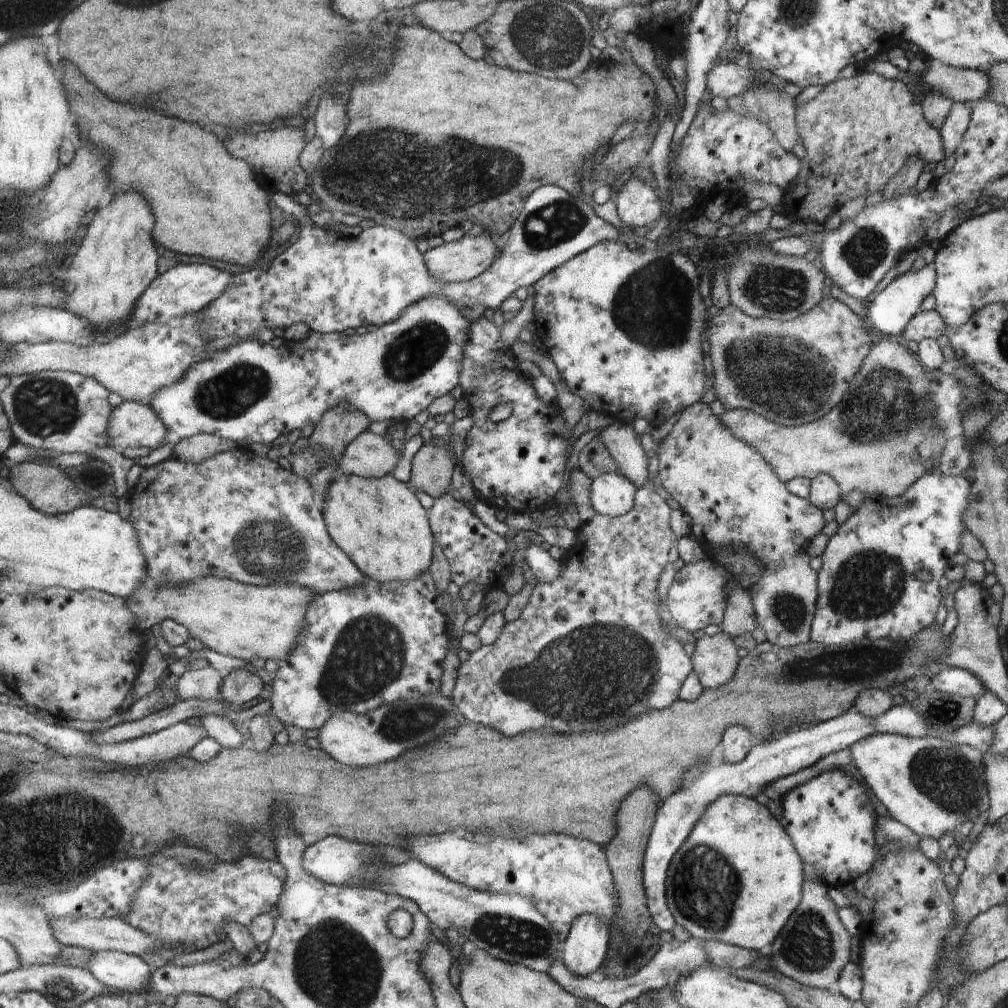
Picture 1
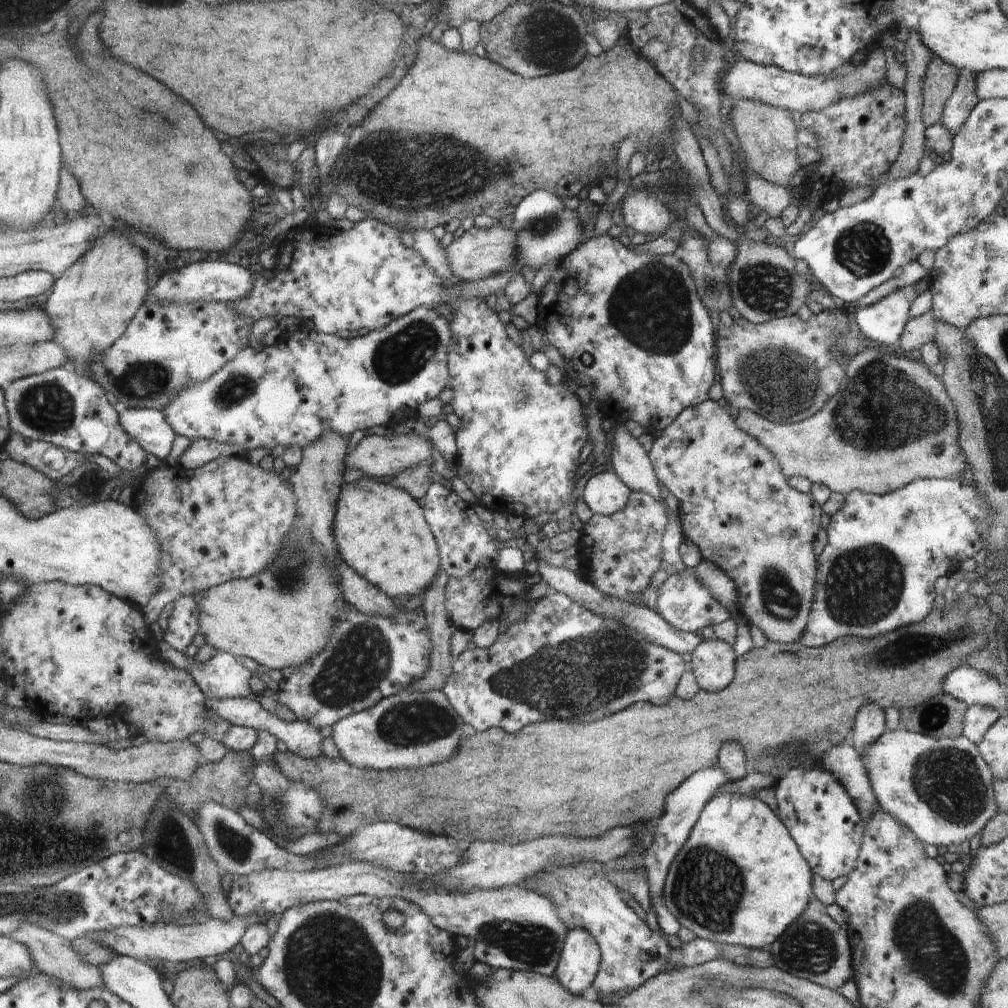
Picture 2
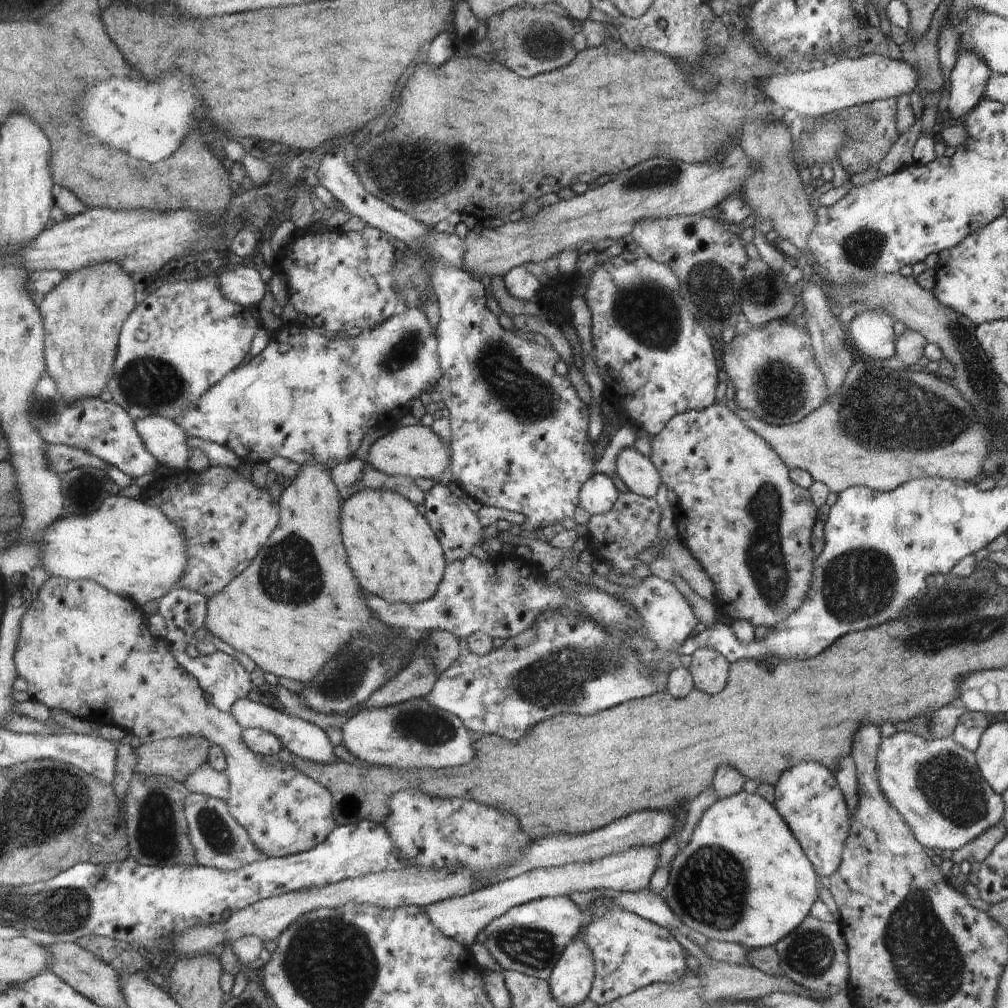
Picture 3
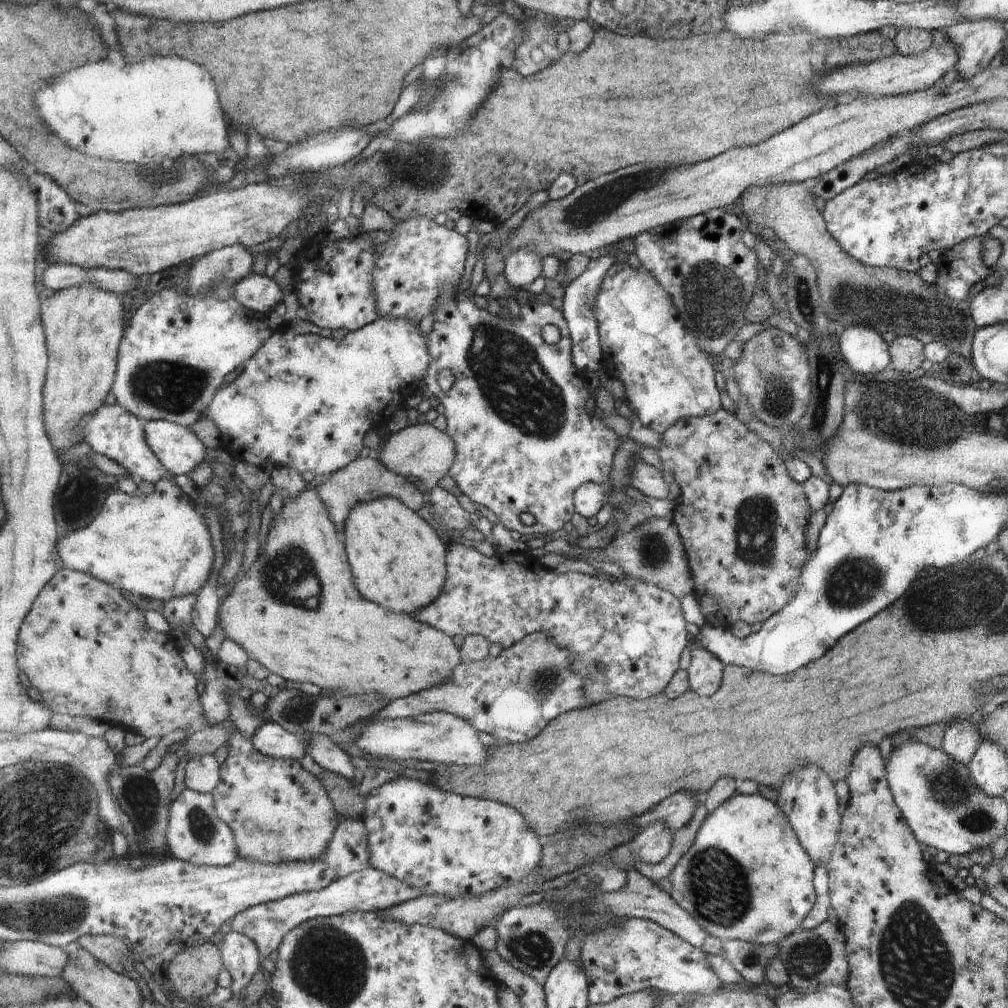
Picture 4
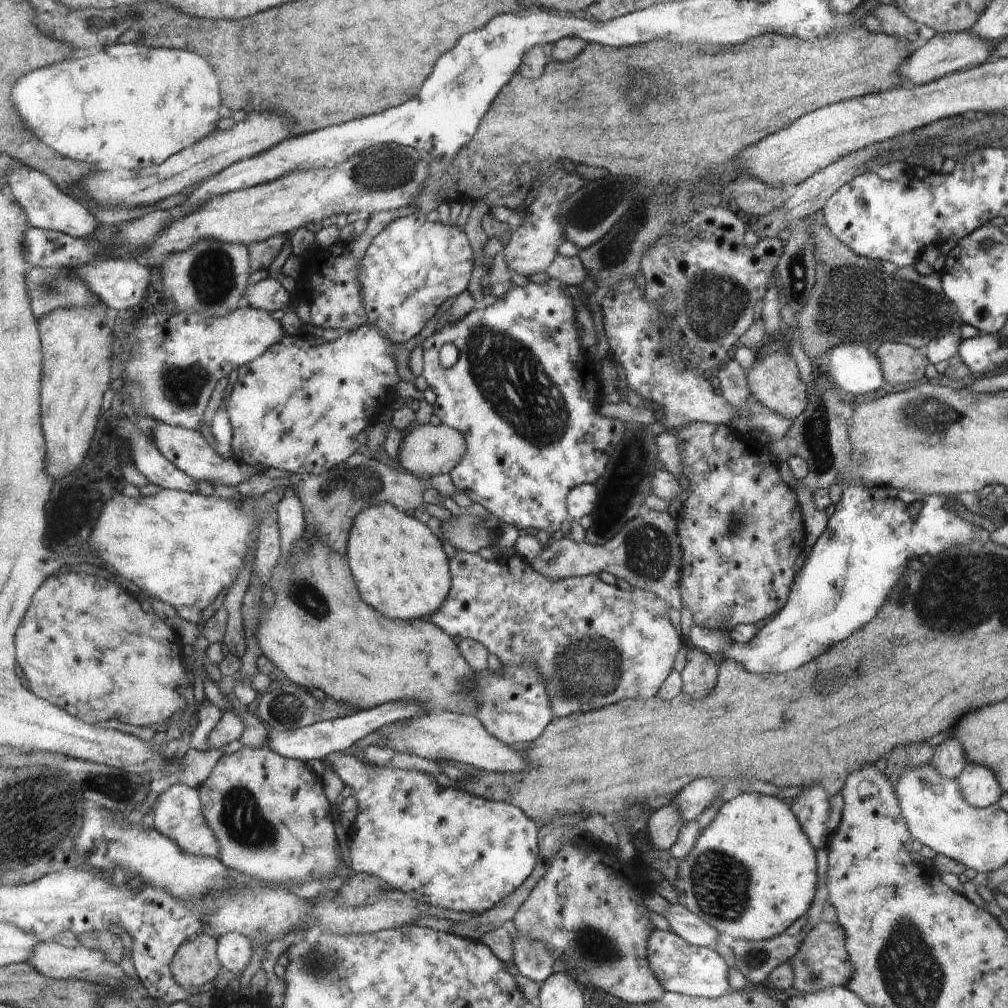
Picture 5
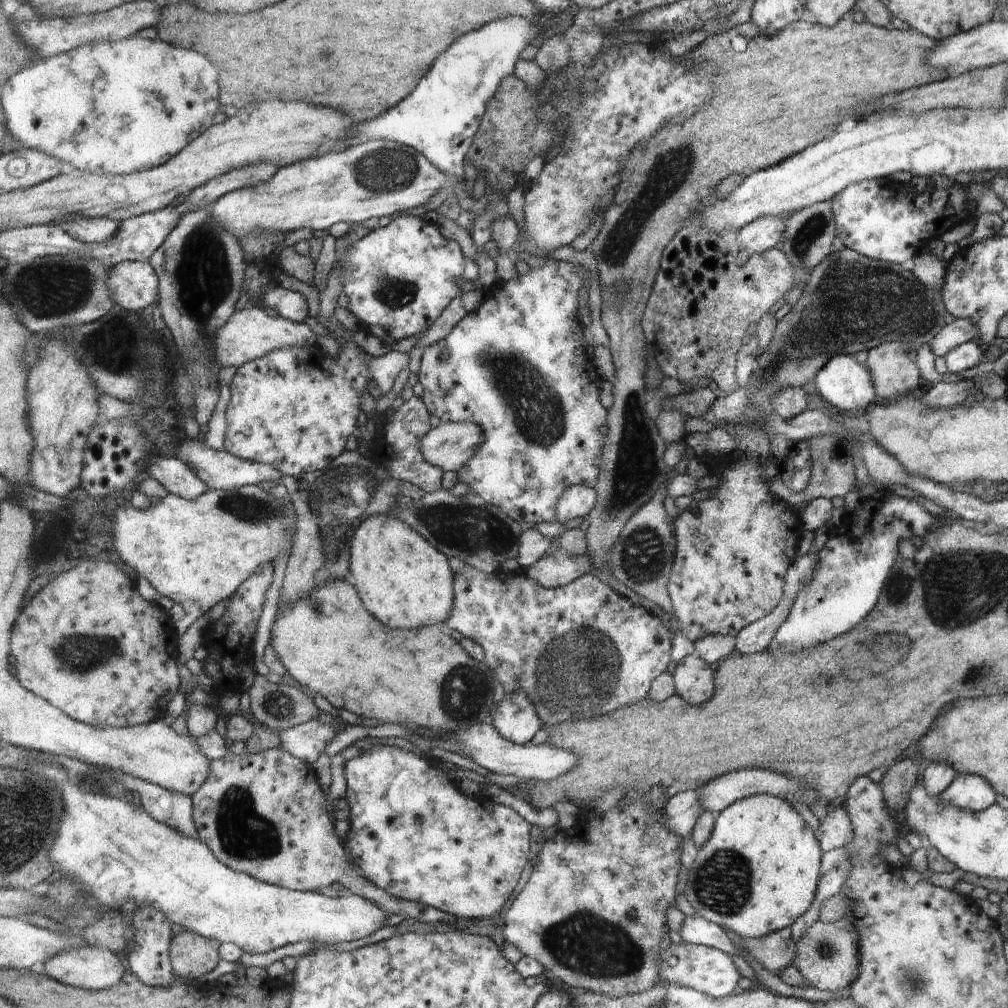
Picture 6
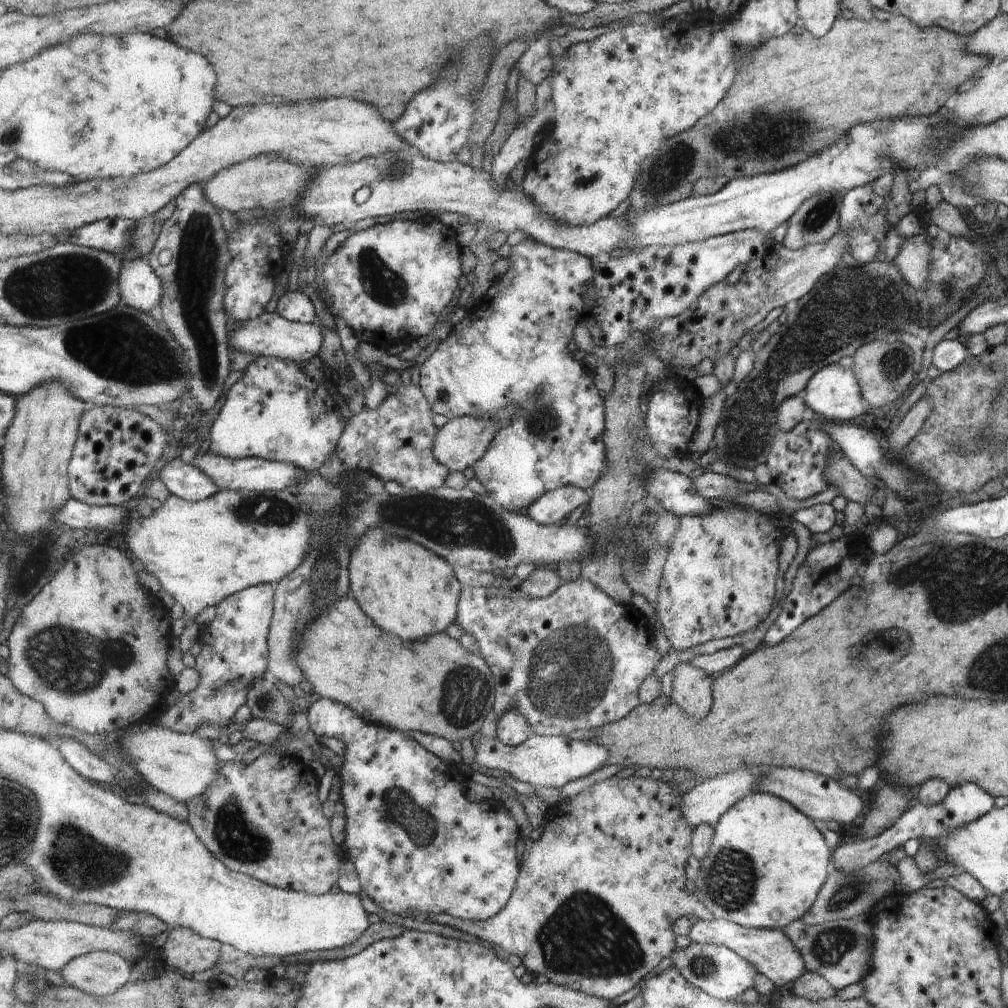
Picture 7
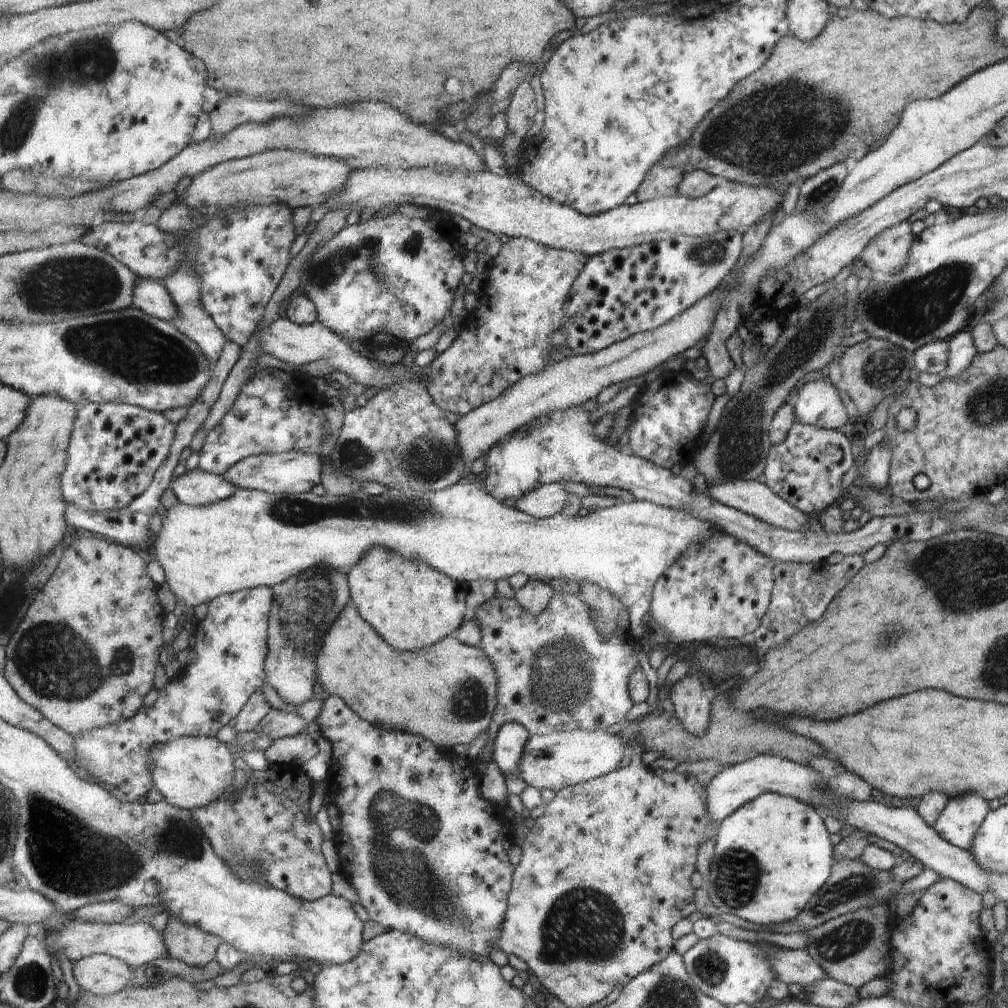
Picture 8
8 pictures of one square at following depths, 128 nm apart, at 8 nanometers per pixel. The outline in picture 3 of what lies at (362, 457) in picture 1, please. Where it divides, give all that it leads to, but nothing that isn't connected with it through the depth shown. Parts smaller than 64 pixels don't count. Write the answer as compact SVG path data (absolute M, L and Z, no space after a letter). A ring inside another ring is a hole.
M416 424L396 428L379 437L368 450L367 462L387 475L404 475L416 478L431 478L435 482L451 464L450 445L445 443L430 427Z

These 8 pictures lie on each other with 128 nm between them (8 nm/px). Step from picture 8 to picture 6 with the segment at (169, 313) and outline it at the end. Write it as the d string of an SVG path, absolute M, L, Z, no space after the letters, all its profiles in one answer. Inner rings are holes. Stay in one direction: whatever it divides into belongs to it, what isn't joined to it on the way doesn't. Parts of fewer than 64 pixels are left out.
M124 261L111 270L111 293L122 309L136 312L152 304L159 286L160 277L150 261Z

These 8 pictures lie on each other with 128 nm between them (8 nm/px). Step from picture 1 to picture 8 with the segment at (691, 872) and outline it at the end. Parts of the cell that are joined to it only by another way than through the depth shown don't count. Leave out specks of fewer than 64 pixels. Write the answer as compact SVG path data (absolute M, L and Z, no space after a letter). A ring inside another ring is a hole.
M762 793L718 825L707 892L720 914L764 928L796 918L830 876L832 844L812 806L778 793Z

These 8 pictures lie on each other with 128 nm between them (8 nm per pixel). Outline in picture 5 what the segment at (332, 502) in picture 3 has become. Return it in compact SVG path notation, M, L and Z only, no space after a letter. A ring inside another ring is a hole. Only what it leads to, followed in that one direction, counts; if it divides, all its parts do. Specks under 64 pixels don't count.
M305 532L304 538L283 561L279 557L264 587L273 589L274 598L273 607L269 608L269 613L261 612L257 624L256 640L262 655L269 657L273 665L283 672L283 677L290 678L295 685L307 690L320 688L326 696L350 706L352 710L418 698L426 706L424 713L434 708L465 715L479 712L480 701L476 691L480 673L468 664L452 636L426 618L415 618L412 622L384 618L384 614L372 610L360 600L356 586L358 584L347 559L330 545L310 540Z

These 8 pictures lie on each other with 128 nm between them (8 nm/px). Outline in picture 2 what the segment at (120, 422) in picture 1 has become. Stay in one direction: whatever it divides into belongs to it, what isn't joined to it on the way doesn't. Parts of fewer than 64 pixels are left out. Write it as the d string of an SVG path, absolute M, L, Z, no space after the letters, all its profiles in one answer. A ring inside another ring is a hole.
M122 408L122 422L126 430L162 462L170 458L179 434L168 422L166 414L153 408Z

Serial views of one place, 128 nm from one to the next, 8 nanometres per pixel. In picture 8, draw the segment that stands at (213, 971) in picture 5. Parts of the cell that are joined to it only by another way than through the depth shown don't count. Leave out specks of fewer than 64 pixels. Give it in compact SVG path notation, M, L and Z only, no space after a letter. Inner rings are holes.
M172 915L168 928L163 934L166 938L168 956L187 962L193 967L205 967L217 958L220 946L225 943L218 935L205 931Z

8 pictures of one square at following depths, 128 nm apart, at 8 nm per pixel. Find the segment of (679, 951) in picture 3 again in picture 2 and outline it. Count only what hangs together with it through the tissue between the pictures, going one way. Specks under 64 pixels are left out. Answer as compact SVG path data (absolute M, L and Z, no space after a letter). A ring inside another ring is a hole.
M590 857L574 859L535 872L535 876L528 877L522 885L551 899L570 930L580 927L591 931L600 948L604 949L602 968L594 986L600 1002L628 994L666 969L672 952L670 942L662 932L652 931L622 901L617 886L603 871L603 863Z

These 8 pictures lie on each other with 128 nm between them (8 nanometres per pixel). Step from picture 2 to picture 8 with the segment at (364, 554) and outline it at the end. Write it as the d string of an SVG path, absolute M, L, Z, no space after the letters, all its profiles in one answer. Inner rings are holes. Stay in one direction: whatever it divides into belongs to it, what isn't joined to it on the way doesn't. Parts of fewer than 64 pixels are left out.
M376 546L364 562L356 563L345 573L352 602L364 614L364 620L376 626L376 632L392 642L396 650L426 648L448 636L465 619L468 586L464 581L458 584L456 579L434 570L426 562L404 560L400 554Z

